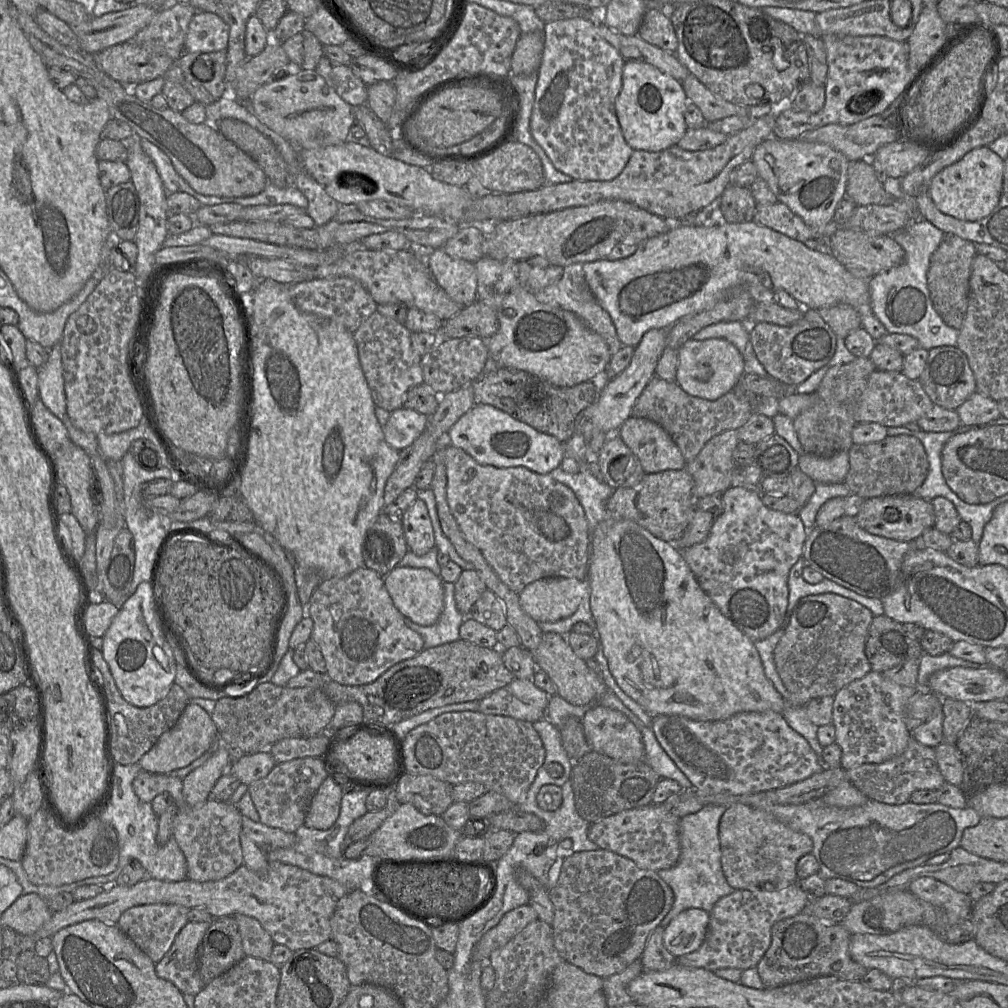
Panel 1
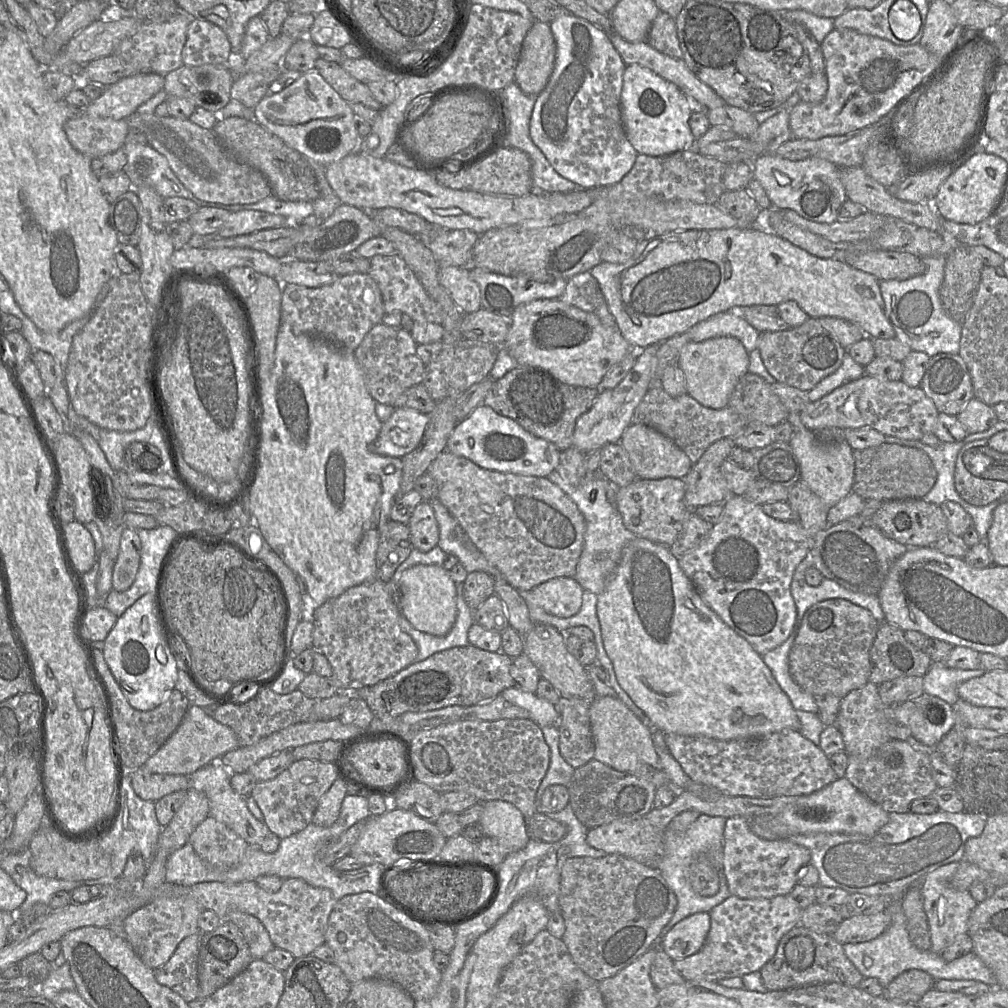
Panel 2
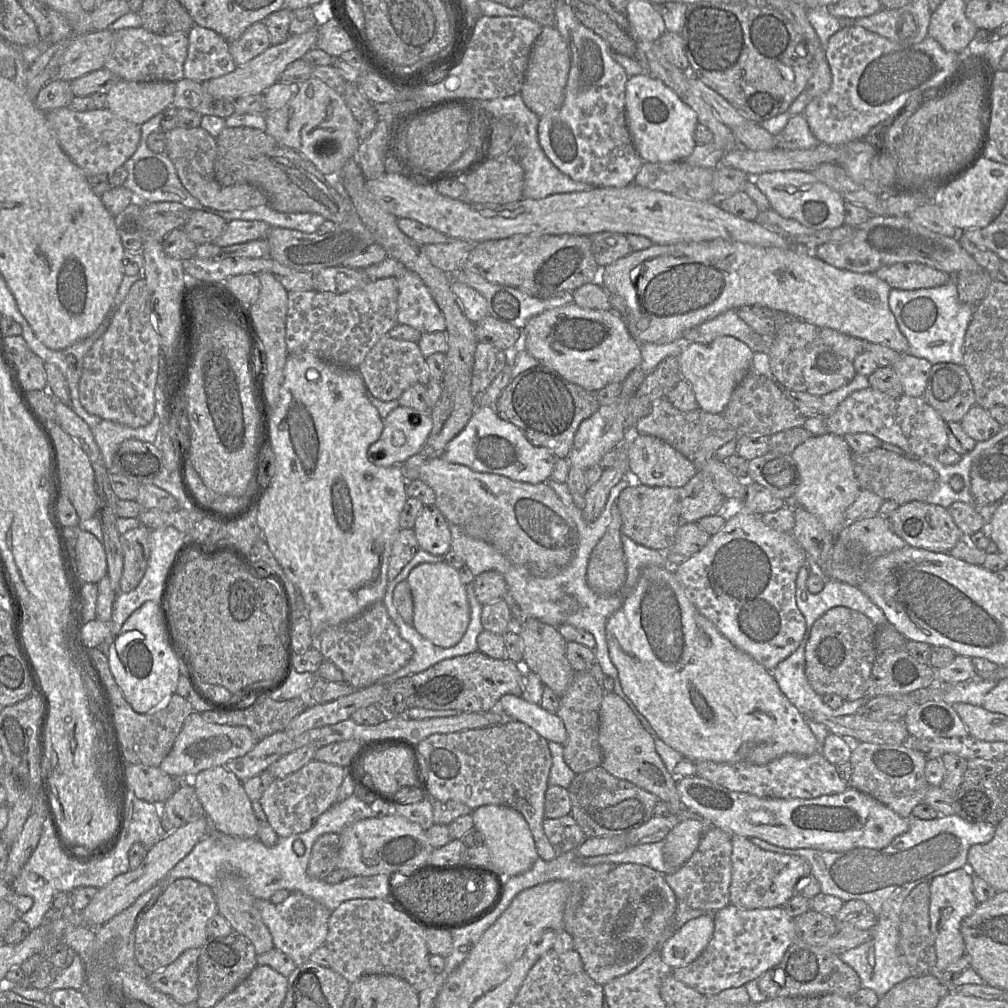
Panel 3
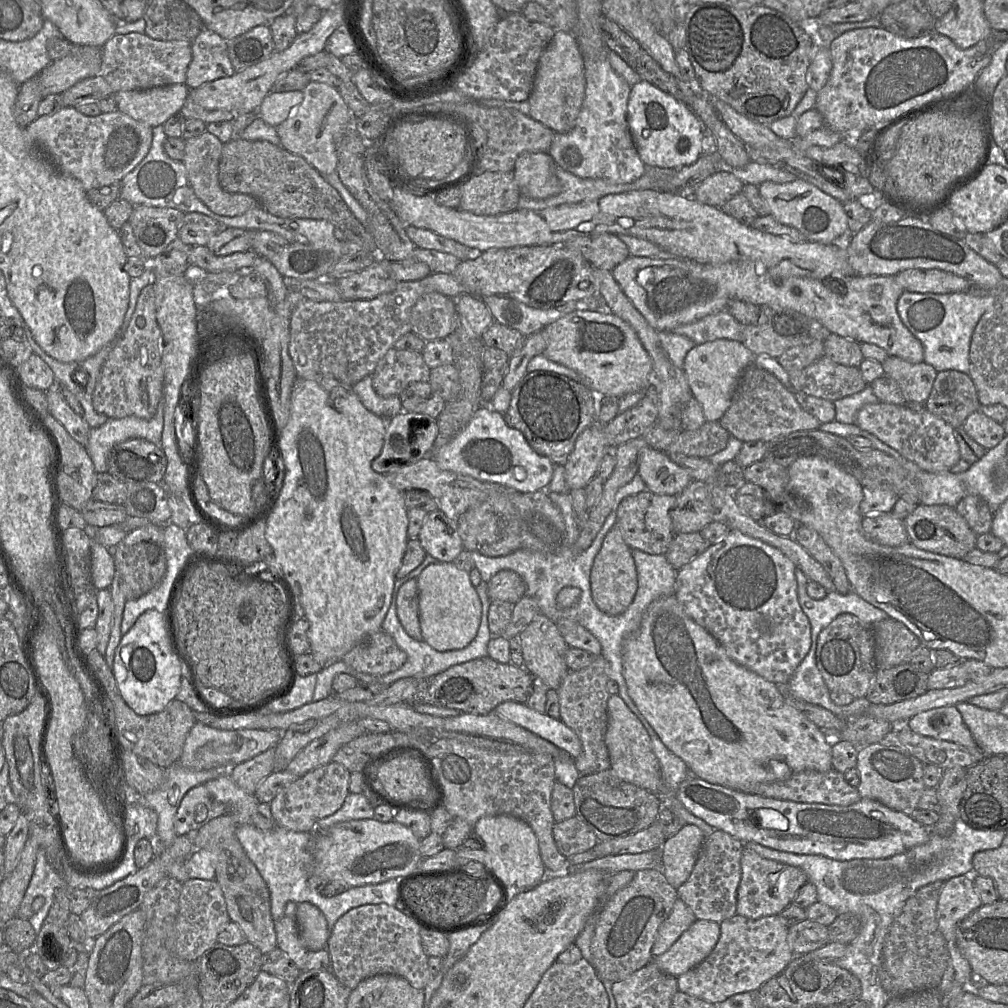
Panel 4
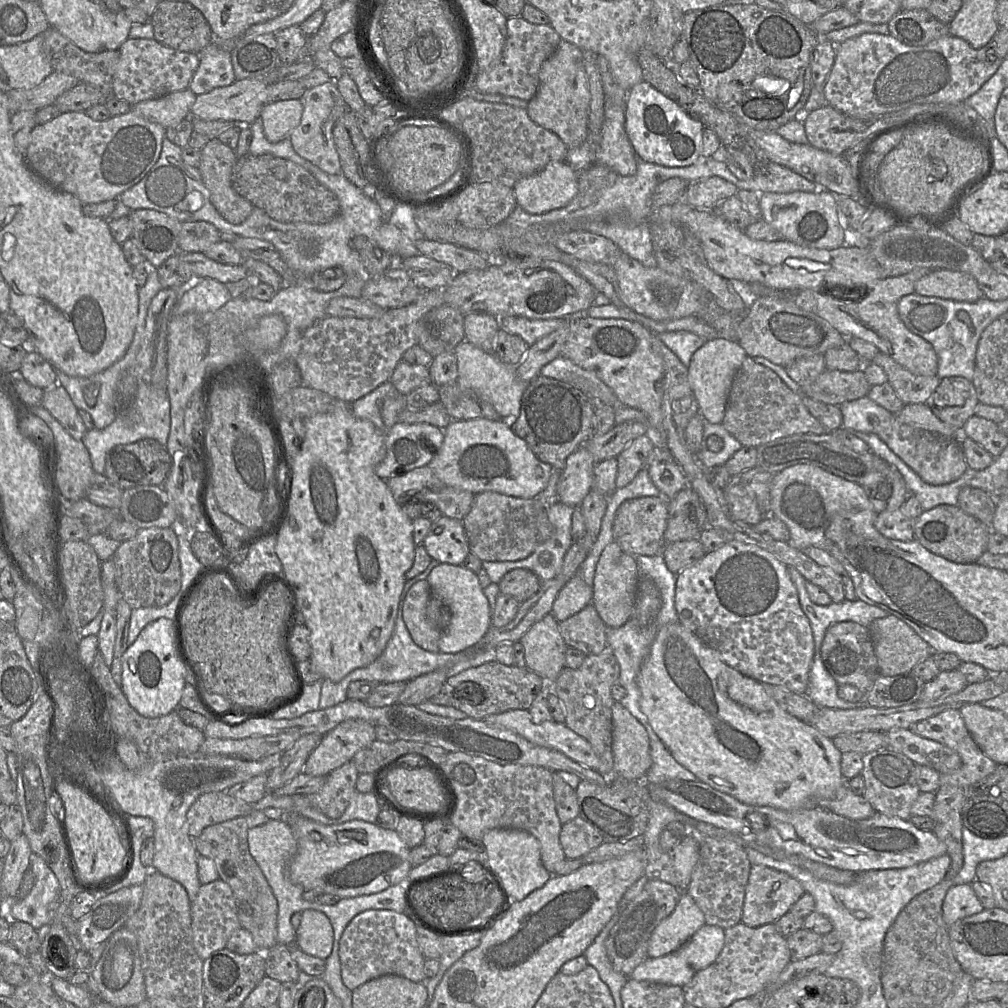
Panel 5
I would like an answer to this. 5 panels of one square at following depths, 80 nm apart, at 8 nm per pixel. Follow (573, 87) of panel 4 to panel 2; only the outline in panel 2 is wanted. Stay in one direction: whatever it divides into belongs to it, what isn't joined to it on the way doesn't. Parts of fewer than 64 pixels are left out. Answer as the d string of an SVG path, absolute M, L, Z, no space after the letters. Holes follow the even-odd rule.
M535 21L526 34L515 71L515 82L528 95L537 97L546 87L556 59L556 42L550 24Z

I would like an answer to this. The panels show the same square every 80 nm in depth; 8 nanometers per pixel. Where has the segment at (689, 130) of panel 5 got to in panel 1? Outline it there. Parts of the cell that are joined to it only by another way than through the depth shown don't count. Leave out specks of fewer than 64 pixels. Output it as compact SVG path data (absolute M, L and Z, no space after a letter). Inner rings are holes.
M626 61L615 110L627 144L633 150L650 152L676 146L688 129L684 117L688 101L680 81L646 62Z

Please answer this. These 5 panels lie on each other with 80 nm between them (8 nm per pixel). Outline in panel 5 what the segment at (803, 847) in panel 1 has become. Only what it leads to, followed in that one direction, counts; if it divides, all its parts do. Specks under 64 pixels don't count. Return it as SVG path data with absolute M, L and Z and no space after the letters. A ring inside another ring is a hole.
M751 865L741 921L749 927L774 924L790 911L791 907L799 900L804 892L800 882L785 872L762 865Z

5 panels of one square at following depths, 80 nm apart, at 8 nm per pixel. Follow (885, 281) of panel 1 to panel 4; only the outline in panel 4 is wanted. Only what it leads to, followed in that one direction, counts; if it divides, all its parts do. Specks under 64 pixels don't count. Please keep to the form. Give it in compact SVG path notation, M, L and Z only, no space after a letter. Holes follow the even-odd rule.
M904 291L898 299L897 311L904 325L921 341L924 362L937 372L956 370L969 374L969 351L974 329L995 300L994 292L936 294Z

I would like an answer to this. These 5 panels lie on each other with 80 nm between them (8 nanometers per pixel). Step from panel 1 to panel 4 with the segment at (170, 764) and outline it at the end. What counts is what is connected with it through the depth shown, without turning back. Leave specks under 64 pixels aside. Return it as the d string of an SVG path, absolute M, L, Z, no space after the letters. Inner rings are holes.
M196 722L191 728L178 763L194 770L208 770L216 767L232 767L275 747L282 737L278 730L220 730Z

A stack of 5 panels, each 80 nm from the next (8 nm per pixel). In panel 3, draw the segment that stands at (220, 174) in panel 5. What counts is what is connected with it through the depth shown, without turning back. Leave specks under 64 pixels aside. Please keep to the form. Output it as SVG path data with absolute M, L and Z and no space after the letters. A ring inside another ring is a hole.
M176 127L166 136L166 155L174 164L177 175L186 190L202 205L219 211L248 210L267 203L265 193L251 184L223 186L215 178L215 160L217 157L216 138L201 127L185 129Z

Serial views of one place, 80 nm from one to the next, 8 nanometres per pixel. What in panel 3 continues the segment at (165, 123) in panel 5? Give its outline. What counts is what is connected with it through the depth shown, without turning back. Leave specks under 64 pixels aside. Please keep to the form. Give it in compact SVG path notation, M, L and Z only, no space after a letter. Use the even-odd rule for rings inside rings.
M119 80L106 93L106 109L140 126L170 107L174 93L174 82Z

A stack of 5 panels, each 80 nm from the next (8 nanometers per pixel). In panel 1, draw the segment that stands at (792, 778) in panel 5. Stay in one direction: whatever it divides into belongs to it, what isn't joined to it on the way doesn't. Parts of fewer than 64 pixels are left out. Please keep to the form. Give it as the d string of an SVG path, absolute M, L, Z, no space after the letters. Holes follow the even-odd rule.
M614 518L600 522L590 533L590 552L587 570L590 586L590 607L595 620L598 641L607 658L609 670L618 686L650 715L679 715L693 720L719 721L743 712L773 711L783 714L786 701L766 677L754 641L725 617L699 586L694 574L674 543L656 538L636 522Z

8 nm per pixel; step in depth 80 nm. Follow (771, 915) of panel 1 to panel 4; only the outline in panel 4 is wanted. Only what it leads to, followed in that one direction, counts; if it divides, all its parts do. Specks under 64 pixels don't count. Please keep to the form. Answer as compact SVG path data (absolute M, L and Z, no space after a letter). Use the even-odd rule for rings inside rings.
M736 914L719 925L720 937L711 954L698 966L676 978L679 991L716 1006L733 995L758 991L764 983L781 973L794 955L788 942L789 928L779 915L749 919Z

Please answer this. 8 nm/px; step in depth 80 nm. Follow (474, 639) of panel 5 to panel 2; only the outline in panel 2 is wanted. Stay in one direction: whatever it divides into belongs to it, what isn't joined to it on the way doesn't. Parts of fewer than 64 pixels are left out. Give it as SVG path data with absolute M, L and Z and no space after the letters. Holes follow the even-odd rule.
M416 565L403 571L397 584L398 608L411 625L424 633L445 636L453 627L456 615L457 587L442 566Z

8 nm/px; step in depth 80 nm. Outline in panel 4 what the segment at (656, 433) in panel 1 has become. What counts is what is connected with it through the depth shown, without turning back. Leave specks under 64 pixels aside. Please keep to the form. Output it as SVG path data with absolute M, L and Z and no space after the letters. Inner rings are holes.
M644 446L640 451L638 474L642 477L647 489L659 495L678 495L692 480L690 474L674 463L666 453Z

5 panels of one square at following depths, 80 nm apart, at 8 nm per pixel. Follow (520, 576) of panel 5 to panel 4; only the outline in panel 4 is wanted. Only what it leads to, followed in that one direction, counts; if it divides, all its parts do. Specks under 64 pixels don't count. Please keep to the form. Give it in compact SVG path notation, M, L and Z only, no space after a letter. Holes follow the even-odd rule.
M501 570L487 582L487 594L491 601L516 603L525 596L524 580L512 570Z

